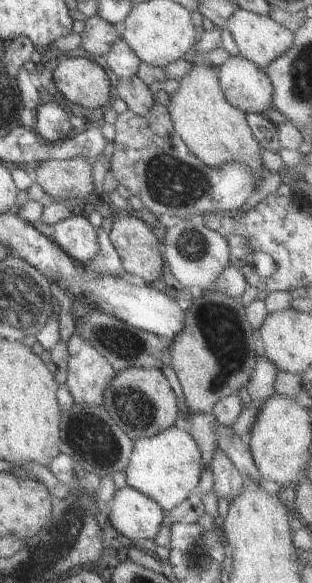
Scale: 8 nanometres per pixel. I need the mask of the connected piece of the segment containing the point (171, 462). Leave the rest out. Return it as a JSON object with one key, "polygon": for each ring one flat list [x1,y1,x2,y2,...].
{"polygon":[[178,424,170,426,163,432,158,432,155,436,147,437,134,441,134,447,130,454,130,461,126,468,127,486,138,490,153,499,164,510,171,510,175,506,179,506,181,502,185,502,185,498,198,486,201,480,201,472,204,471,206,465,202,462,202,452,196,443,196,440,189,436,189,432,185,428,181,428]]}

